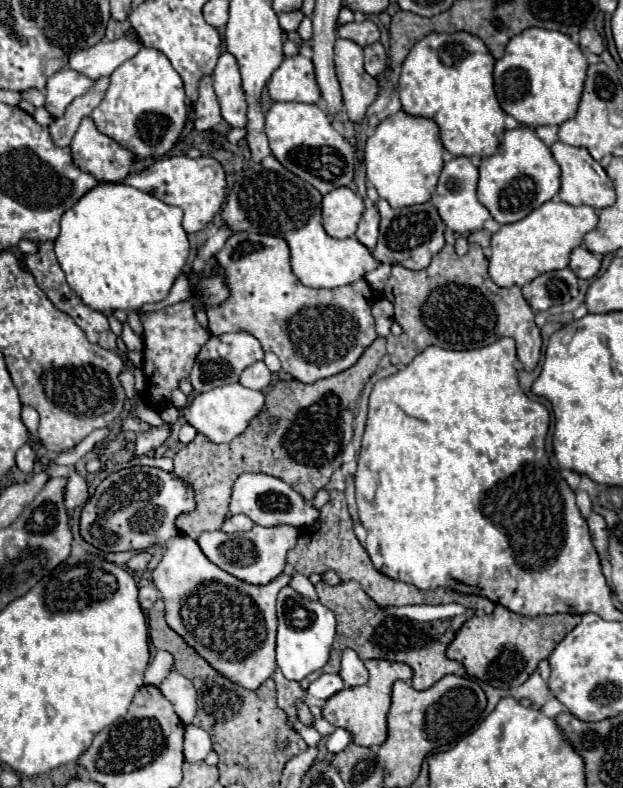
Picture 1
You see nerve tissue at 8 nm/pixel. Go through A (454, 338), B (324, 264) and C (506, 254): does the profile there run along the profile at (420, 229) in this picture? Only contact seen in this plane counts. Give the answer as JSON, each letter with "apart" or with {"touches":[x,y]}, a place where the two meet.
{"A":{"touches":[419,269]},"B":{"touches":[374,257]},"C":"apart"}

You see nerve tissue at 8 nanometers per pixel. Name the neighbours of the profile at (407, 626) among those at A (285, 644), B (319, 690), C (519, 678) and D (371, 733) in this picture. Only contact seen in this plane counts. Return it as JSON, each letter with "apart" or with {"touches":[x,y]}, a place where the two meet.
{"A":{"touches":[334,635]},"B":{"touches":[328,672]},"C":{"touches":[455,637]},"D":{"touches":[395,661]}}

